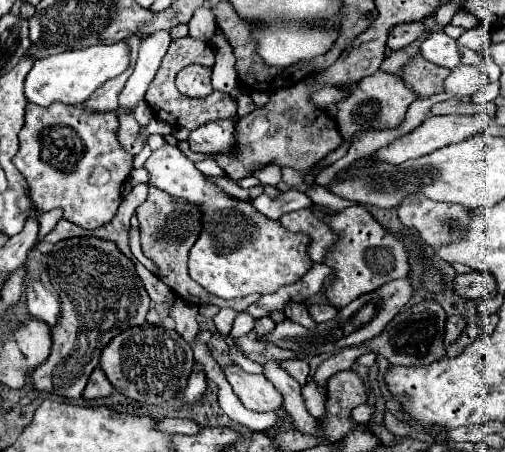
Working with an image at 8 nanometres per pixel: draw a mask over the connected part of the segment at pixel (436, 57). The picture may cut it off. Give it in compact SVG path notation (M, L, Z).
M433 32L423 44L421 44L421 56L437 66L453 70L459 64L459 50L457 42L449 38L445 32Z

